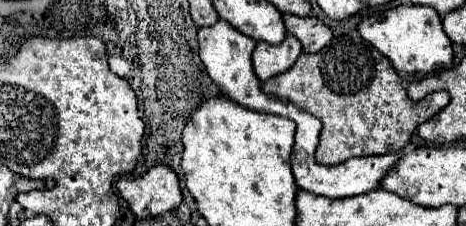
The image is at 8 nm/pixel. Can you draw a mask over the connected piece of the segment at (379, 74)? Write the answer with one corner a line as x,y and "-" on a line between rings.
354,18
336,22
332,28
338,36
324,50
316,54
302,52
290,70
266,80
262,90
290,100
322,120
324,128
316,148
318,164
342,164
354,156
380,156
402,150
418,124
438,114
450,102
450,94
438,90
422,102
412,102
390,60
360,38

